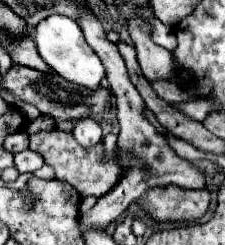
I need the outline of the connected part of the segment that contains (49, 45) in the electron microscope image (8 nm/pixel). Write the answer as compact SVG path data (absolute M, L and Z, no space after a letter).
M49 16L45 20L41 20L35 28L35 44L39 50L39 56L65 80L71 80L75 84L87 86L91 90L95 90L103 76L105 76L105 68L99 60L99 56L93 52L93 48L89 48L81 26L67 16Z

